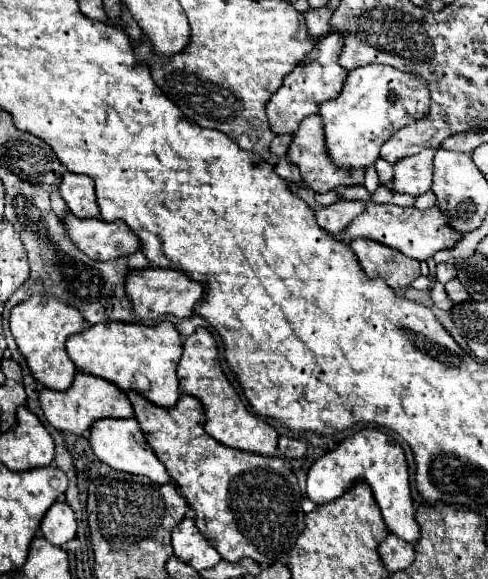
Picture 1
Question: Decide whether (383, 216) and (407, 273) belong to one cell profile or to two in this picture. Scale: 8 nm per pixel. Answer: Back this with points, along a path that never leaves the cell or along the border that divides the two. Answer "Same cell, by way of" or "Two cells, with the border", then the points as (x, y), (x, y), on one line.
Two cells, with the border (349, 241), (358, 238), (374, 239), (374, 242), (384, 243), (386, 246), (400, 251), (403, 255), (407, 255), (407, 257), (420, 262)

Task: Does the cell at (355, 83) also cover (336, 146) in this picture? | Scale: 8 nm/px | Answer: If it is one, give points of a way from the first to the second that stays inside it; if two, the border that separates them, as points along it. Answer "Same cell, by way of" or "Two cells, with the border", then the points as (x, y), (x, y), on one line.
Same cell, by way of (348, 112), (339, 150)

